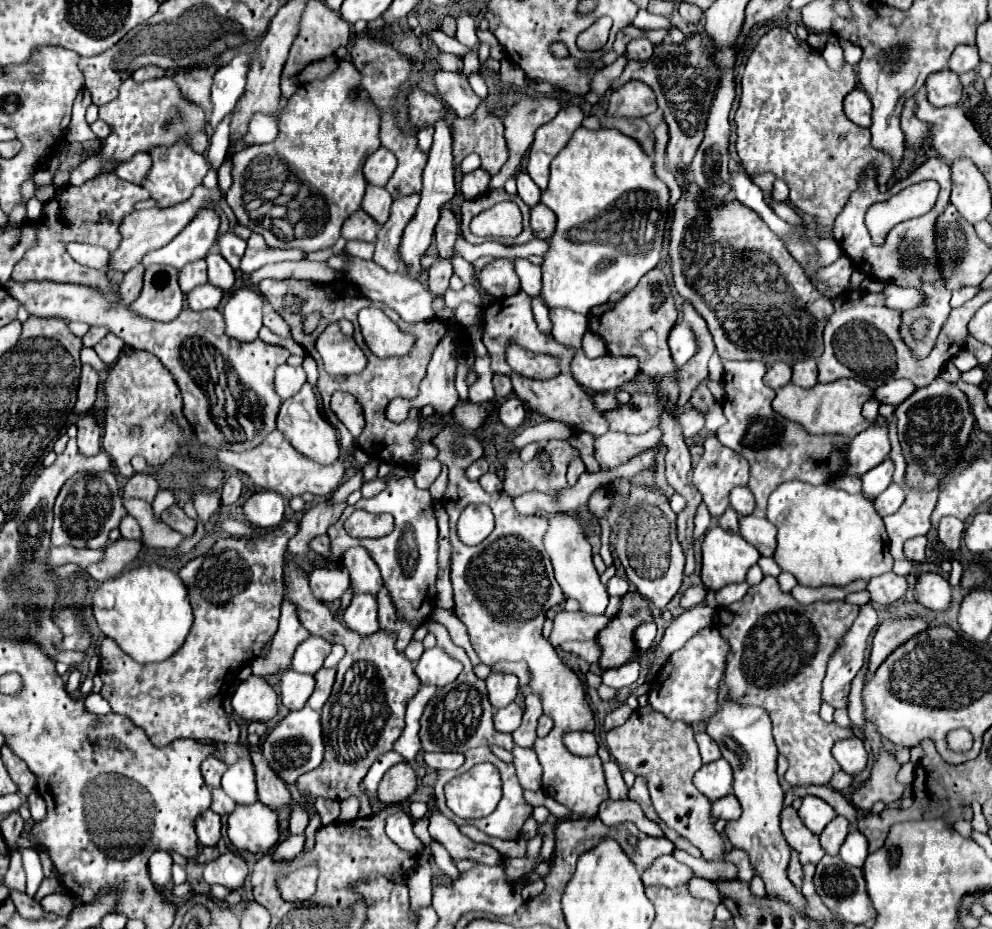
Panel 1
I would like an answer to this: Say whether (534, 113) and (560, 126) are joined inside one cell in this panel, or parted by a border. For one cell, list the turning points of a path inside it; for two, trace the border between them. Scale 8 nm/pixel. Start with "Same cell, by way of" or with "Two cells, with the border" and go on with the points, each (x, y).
Two cells, with the border (525, 160), (526, 154), (528, 154), (533, 144), (536, 130), (542, 124), (553, 120), (563, 105)

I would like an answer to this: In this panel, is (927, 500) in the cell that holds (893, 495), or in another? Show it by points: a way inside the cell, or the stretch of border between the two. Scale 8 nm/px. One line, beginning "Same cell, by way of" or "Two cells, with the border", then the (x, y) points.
Two cells, with the border (883, 519), (886, 516), (895, 514), (898, 511), (898, 508), (902, 506), (907, 494), (907, 489)

